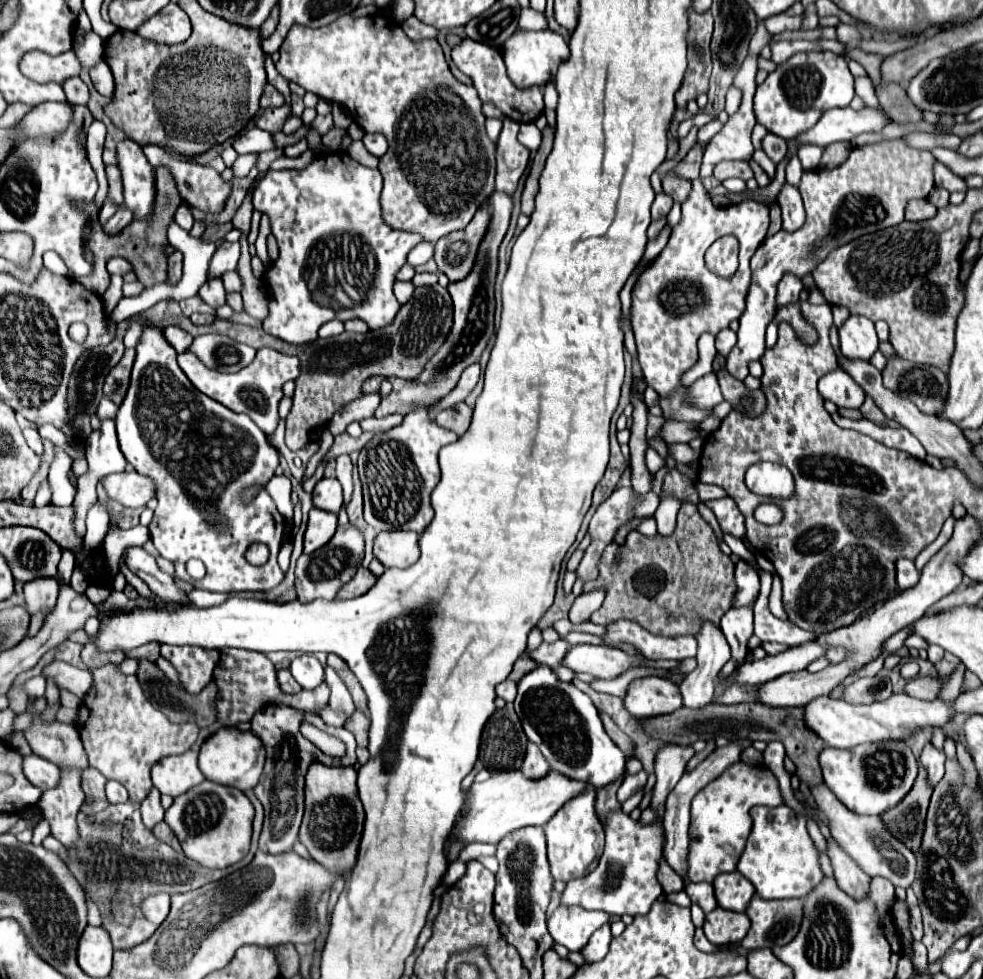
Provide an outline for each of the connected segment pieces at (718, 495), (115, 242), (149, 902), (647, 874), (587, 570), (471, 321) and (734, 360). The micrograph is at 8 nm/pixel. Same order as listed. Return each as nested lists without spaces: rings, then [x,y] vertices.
[[[696,483],[696,491],[698,491],[698,495],[700,495],[702,501],[708,501],[708,499],[722,499],[722,497],[728,495],[722,487],[704,485],[704,483]]]
[[[158,167],[156,171],[156,199],[154,199],[154,207],[152,207],[152,215],[150,219],[134,219],[126,229],[122,229],[118,235],[106,235],[100,227],[100,223],[88,223],[84,229],[84,239],[86,245],[92,249],[94,253],[94,271],[86,277],[78,277],[78,283],[82,283],[88,291],[94,291],[96,295],[104,295],[104,291],[108,289],[108,271],[104,271],[104,265],[110,257],[124,257],[134,265],[134,271],[138,275],[138,281],[144,287],[152,287],[156,283],[166,283],[166,255],[164,255],[164,245],[168,245],[166,239],[166,227],[172,221],[176,209],[180,207],[182,199],[176,191],[176,183],[172,179],[172,175],[168,173],[168,169]]]
[[[156,893],[156,895],[148,895],[142,901],[142,913],[148,921],[152,921],[154,925],[160,925],[166,915],[170,911],[170,895],[168,893]]]
[[[622,809],[612,811],[602,821],[606,845],[600,857],[598,867],[582,879],[574,879],[568,883],[562,893],[564,905],[578,905],[584,909],[608,911],[612,915],[646,915],[652,903],[662,895],[662,887],[658,885],[656,871],[658,859],[664,847],[664,827],[662,823],[642,825],[626,815]]]
[[[622,487],[622,489],[616,489],[594,513],[592,521],[590,521],[590,527],[588,527],[588,533],[592,535],[592,543],[590,547],[586,549],[586,555],[580,563],[580,567],[576,569],[576,577],[582,579],[582,581],[594,581],[598,577],[598,563],[600,563],[600,557],[602,557],[602,551],[606,549],[608,543],[614,541],[614,535],[618,533],[618,529],[626,523],[630,523],[632,519],[646,519],[646,517],[652,517],[654,511],[658,509],[658,503],[660,503],[660,497],[656,493],[646,493],[646,495],[634,495],[634,489],[632,487]]]
[[[494,191],[488,201],[492,205],[492,221],[490,221],[486,237],[480,243],[476,265],[466,279],[448,285],[448,293],[450,293],[452,305],[454,305],[454,323],[452,323],[450,335],[446,337],[446,343],[442,343],[442,347],[430,357],[430,363],[426,363],[426,367],[424,367],[422,375],[418,375],[418,379],[414,379],[414,381],[412,379],[404,381],[398,377],[390,379],[392,391],[390,391],[390,395],[382,397],[382,401],[380,401],[380,405],[376,409],[378,419],[392,415],[392,413],[408,415],[410,411],[414,411],[414,407],[430,409],[432,405],[436,405],[456,387],[462,371],[480,359],[480,353],[484,351],[490,335],[494,333],[494,279],[496,279],[496,267],[498,267],[498,245],[508,229],[512,199],[506,193]]]
[[[900,137],[900,139],[886,139],[886,141],[854,147],[850,151],[850,157],[842,165],[834,167],[832,171],[806,171],[802,175],[800,195],[804,199],[806,223],[794,233],[778,231],[774,237],[766,239],[752,257],[752,263],[750,263],[750,267],[752,267],[752,285],[750,285],[750,291],[748,291],[748,297],[746,297],[746,311],[740,317],[738,345],[726,357],[726,368],[733,377],[743,381],[744,377],[748,375],[748,363],[760,359],[762,353],[766,351],[764,335],[766,335],[768,323],[774,319],[774,313],[776,313],[774,299],[776,299],[776,287],[778,287],[782,275],[784,273],[794,273],[796,277],[804,277],[806,273],[812,273],[814,267],[822,259],[826,259],[826,255],[832,249],[836,249],[836,247],[840,247],[844,243],[850,243],[854,237],[874,233],[874,231],[880,231],[880,229],[902,223],[906,203],[910,199],[924,199],[932,191],[932,187],[934,187],[934,171],[932,171],[934,163],[936,163],[936,157],[932,155],[932,151],[914,149],[914,147],[906,145],[906,141]]]

